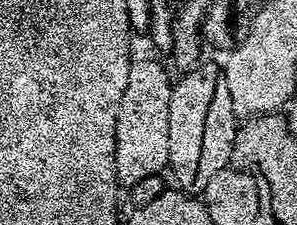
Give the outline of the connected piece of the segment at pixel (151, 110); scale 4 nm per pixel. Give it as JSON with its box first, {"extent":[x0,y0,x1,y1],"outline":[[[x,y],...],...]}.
{"extent":[115,59,171,186],"outline":[[[134,59],[129,66],[127,90],[117,111],[115,126],[115,170],[117,183],[132,186],[143,178],[164,173],[169,162],[169,103],[171,102],[169,72],[157,60]]]}

